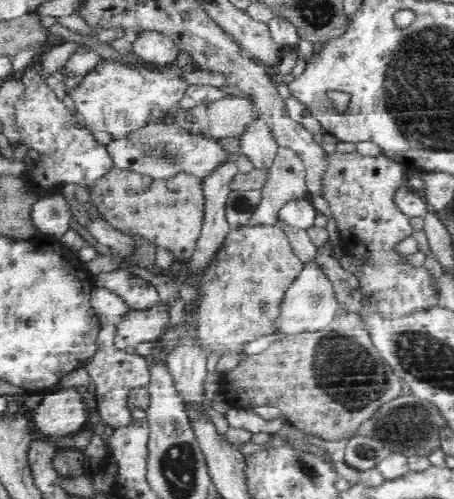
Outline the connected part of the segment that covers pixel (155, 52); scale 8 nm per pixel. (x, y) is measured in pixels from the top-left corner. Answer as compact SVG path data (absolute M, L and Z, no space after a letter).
M144 31L132 40L132 45L132 52L142 61L160 69L172 66L171 62L176 61L180 52L180 48L171 38L158 31Z

